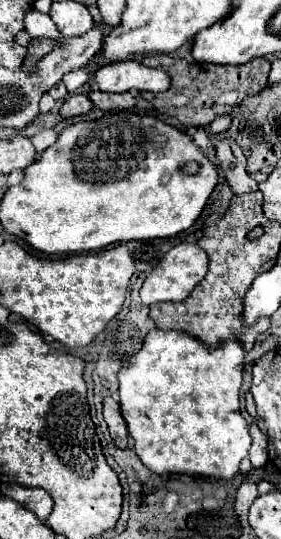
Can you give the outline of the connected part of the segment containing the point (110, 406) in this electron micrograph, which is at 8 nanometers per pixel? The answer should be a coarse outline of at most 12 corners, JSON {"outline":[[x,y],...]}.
{"outline":[[114,396],[104,398],[104,420],[116,446],[128,446],[128,428]]}

